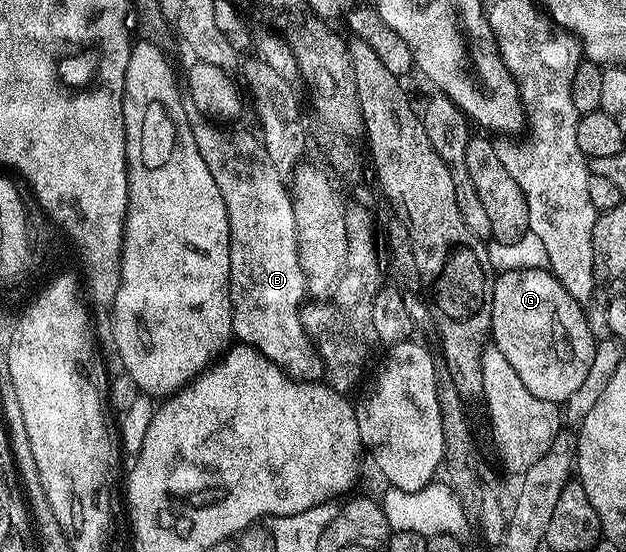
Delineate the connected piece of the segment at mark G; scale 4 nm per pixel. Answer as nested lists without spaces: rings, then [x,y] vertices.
[[[548,269],[543,270],[519,270],[519,271],[503,271],[498,273],[493,280],[493,299],[491,300],[491,342],[499,348],[499,352],[503,352],[503,356],[507,356],[507,361],[511,363],[511,368],[515,368],[515,373],[519,376],[519,380],[523,380],[523,385],[527,387],[527,392],[539,396],[539,400],[547,400],[548,402],[556,402],[565,404],[573,392],[579,392],[579,384],[583,384],[583,380],[587,380],[587,371],[591,368],[591,360],[595,356],[595,348],[597,342],[593,338],[593,330],[589,327],[589,322],[585,319],[582,303],[575,301],[567,292],[567,288],[563,288],[563,284],[559,284],[559,280]]]

